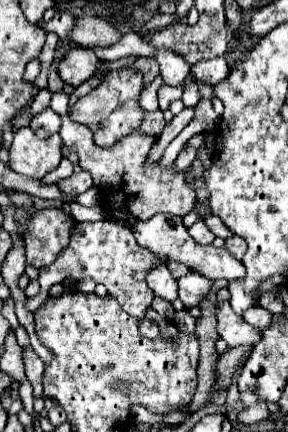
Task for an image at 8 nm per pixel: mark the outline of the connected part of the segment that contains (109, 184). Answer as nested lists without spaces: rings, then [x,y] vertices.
[[[63,91],[52,94],[50,107],[61,117],[62,128],[60,136],[64,147],[80,156],[80,168],[90,172],[96,188],[106,189],[101,191],[104,201],[113,205],[115,210],[124,211],[136,218],[136,220],[148,220],[154,214],[174,214],[184,218],[196,202],[194,188],[188,184],[188,170],[176,170],[176,166],[164,168],[160,162],[146,164],[148,154],[152,146],[158,142],[158,136],[144,136],[144,134],[130,134],[124,140],[120,140],[116,146],[108,150],[100,150],[92,142],[92,132],[86,126],[80,126],[78,122],[72,122],[66,112],[68,109],[69,95]]]

